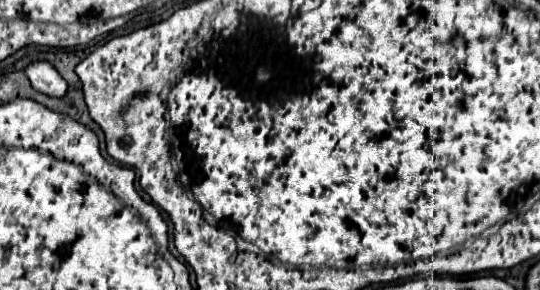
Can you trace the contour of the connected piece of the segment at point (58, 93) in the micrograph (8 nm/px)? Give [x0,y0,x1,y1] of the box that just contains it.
[26,62,68,98]

